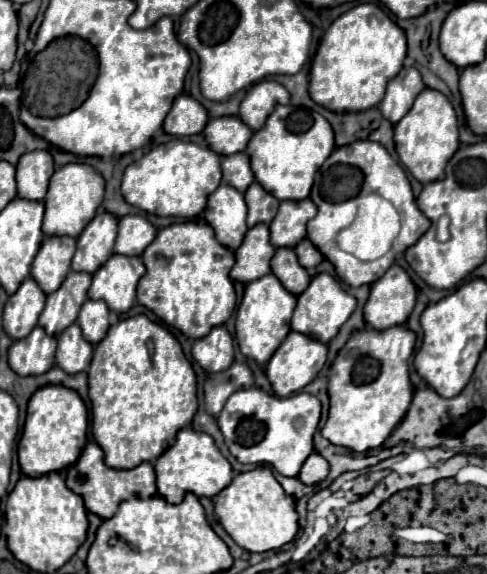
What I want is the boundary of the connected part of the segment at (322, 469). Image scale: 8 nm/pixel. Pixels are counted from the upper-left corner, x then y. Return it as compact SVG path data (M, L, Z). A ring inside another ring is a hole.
M312 452L312 454L306 458L306 462L304 462L298 478L300 478L304 484L318 484L318 482L322 482L322 480L328 476L328 468L330 468L328 462L326 462L318 452Z

